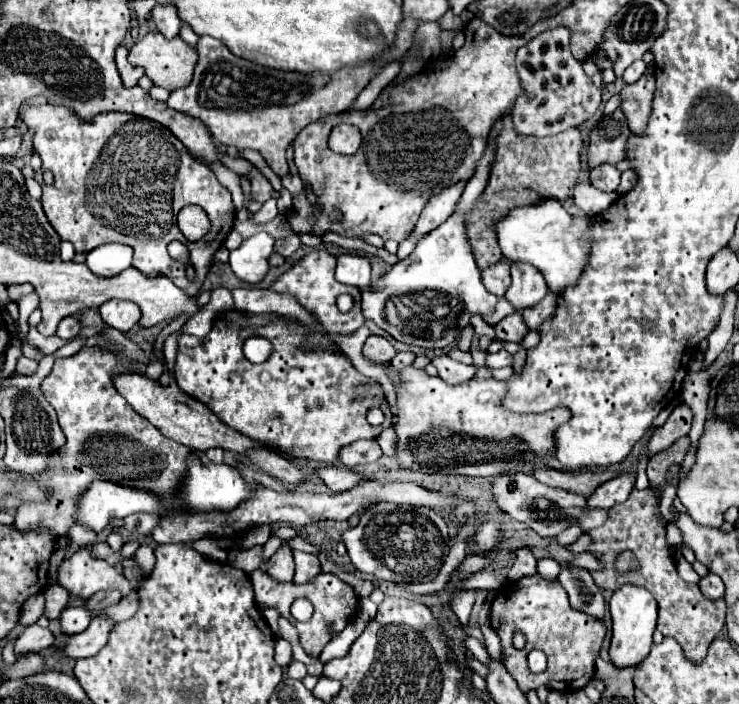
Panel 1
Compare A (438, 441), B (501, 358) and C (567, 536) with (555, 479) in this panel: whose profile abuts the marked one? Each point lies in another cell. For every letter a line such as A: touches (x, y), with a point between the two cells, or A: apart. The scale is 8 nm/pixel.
A: touches (536, 467)
B: apart
C: apart

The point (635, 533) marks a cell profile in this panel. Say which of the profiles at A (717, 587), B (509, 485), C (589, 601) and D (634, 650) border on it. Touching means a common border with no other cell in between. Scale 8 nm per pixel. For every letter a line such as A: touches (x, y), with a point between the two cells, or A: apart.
A: touches (708, 597)
B: touches (602, 524)
C: touches (595, 581)
D: touches (648, 591)

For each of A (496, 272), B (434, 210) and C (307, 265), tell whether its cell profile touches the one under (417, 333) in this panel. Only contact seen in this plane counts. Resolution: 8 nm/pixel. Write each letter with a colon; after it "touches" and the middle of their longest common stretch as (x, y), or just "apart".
A: touches (486, 288)
B: touches (438, 226)
C: touches (361, 307)

